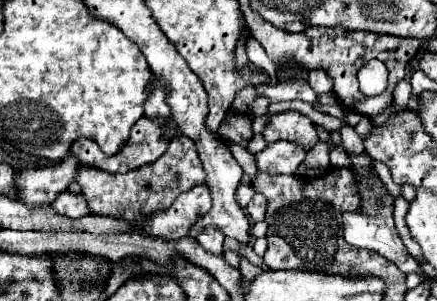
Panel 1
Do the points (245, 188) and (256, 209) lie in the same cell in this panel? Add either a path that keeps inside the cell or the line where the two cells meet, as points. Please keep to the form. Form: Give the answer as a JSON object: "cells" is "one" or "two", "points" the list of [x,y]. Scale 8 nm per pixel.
{"cells":"two","points":[[244,211],[246,210],[248,203],[254,198],[255,193]]}

